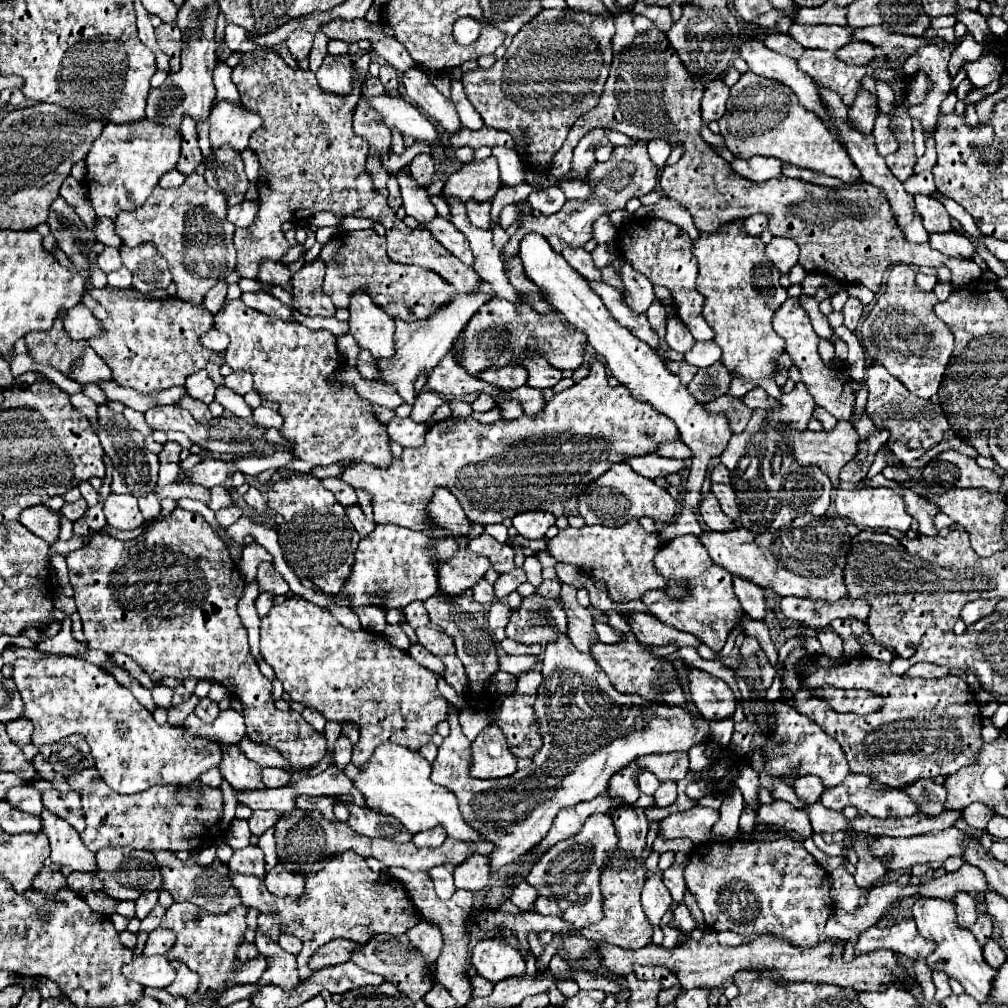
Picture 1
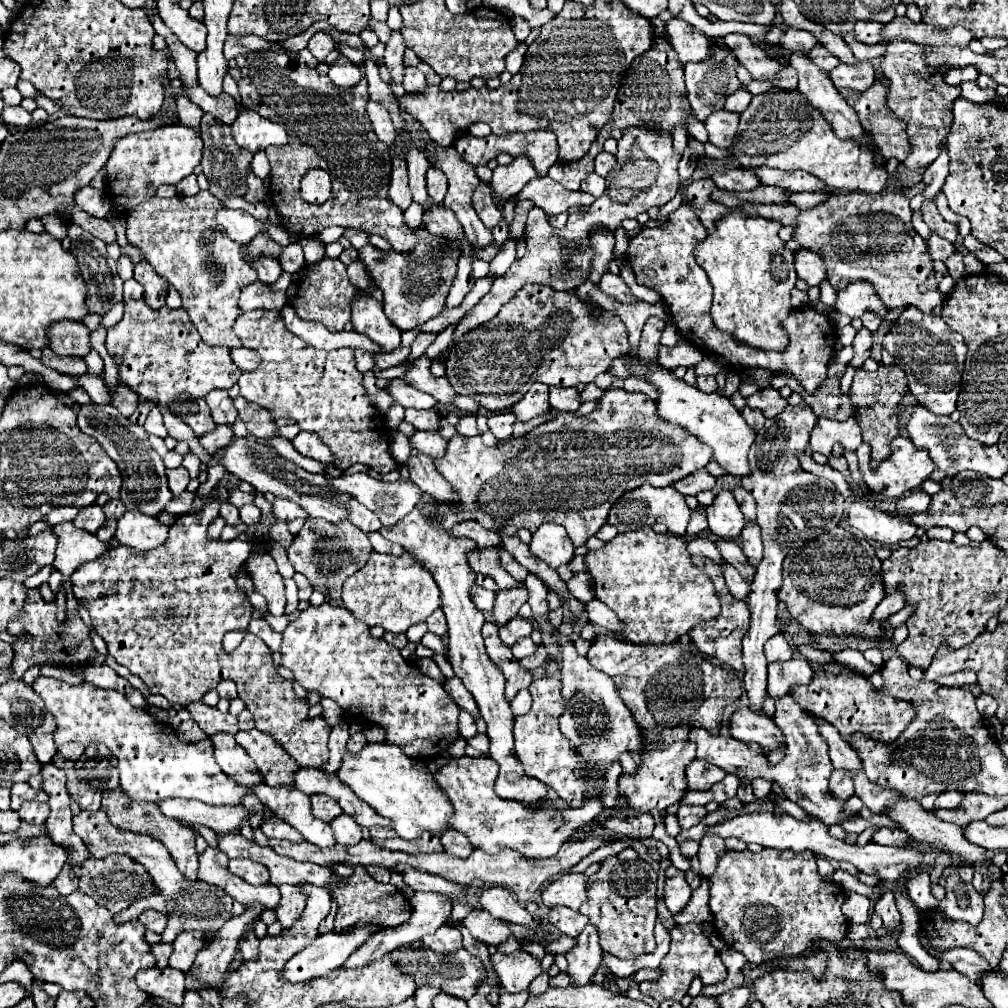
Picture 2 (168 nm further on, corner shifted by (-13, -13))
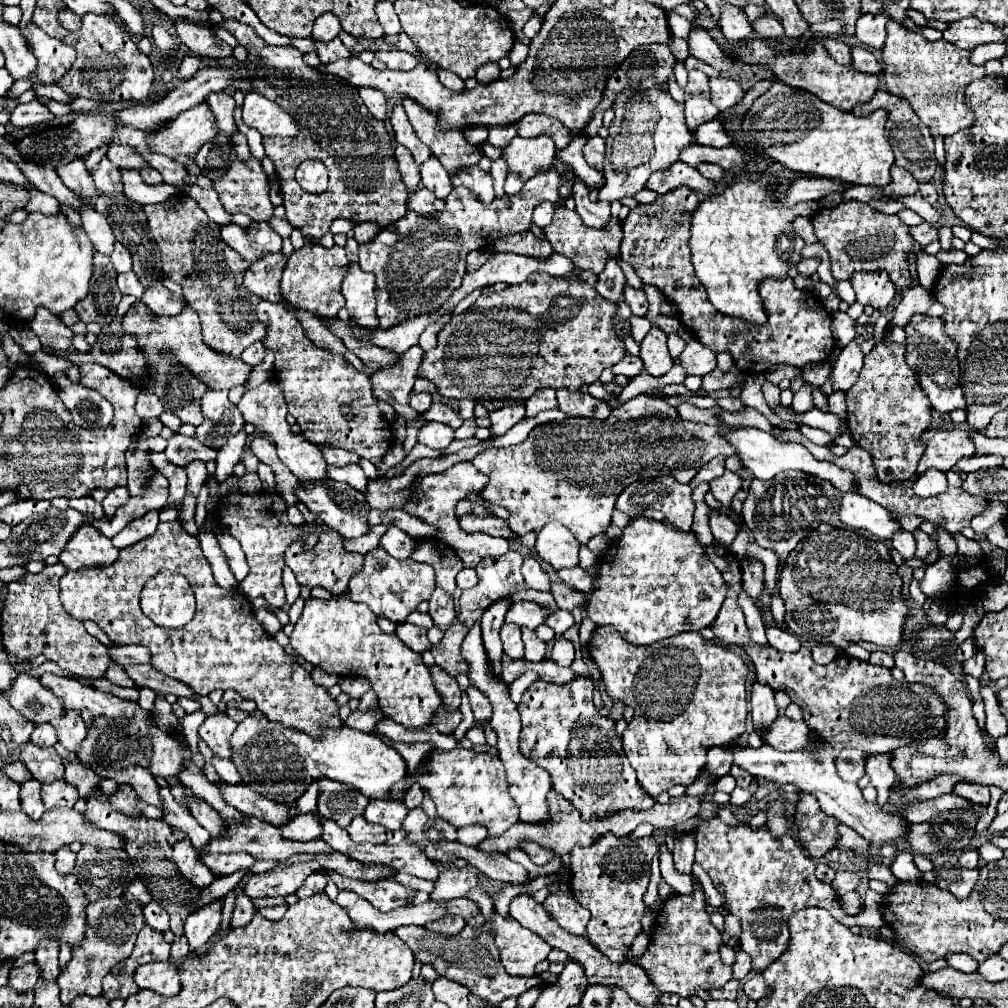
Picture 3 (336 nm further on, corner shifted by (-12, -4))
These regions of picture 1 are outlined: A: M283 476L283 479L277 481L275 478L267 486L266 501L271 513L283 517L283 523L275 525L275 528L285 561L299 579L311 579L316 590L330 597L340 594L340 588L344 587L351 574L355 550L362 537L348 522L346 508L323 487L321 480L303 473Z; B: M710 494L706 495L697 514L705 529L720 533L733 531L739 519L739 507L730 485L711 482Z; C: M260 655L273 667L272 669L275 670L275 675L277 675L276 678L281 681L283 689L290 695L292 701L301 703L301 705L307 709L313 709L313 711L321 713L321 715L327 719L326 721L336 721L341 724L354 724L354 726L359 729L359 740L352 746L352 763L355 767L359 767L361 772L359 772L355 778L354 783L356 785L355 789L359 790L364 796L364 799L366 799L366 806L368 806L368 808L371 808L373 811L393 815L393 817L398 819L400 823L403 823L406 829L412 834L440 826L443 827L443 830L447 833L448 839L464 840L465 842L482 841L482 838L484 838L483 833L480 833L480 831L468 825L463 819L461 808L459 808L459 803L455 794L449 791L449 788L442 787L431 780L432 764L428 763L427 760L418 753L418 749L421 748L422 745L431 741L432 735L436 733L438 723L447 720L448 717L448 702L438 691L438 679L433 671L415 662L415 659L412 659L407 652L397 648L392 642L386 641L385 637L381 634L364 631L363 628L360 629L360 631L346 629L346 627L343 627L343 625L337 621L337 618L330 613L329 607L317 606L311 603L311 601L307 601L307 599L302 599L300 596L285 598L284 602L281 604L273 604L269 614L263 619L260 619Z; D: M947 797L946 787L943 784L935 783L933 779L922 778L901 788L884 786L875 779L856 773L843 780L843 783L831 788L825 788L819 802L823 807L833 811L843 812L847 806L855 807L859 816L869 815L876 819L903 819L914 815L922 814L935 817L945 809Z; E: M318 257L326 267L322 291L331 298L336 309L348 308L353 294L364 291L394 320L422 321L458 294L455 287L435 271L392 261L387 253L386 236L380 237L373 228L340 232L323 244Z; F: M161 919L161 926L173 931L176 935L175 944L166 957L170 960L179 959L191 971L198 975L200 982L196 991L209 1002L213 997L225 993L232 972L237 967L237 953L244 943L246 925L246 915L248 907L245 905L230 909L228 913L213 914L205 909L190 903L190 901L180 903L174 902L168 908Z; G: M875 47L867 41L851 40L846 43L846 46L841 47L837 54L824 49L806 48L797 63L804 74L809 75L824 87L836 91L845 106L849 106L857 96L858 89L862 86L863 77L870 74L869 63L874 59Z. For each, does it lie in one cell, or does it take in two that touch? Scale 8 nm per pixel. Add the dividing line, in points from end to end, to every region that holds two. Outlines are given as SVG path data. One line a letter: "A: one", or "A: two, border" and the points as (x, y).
A: one
B: two, border (710, 494), (716, 498), (720, 508), (736, 523)
C: two, border (417, 751), (394, 742), (386, 741), (380, 743), (374, 749), (371, 756), (359, 767)
D: two, border (899, 789), (918, 806), (920, 813)
E: one
F: one
G: two, border (836, 54), (837, 57), (849, 64), (868, 67)

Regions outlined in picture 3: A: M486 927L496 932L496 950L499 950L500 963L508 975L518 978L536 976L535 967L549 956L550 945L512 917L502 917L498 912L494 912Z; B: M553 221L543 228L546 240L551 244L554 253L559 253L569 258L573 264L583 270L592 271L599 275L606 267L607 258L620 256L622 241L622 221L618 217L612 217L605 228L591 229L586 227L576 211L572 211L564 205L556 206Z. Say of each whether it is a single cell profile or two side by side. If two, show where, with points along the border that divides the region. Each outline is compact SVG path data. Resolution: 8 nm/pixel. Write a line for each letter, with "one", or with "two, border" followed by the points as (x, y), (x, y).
A: one
B: one

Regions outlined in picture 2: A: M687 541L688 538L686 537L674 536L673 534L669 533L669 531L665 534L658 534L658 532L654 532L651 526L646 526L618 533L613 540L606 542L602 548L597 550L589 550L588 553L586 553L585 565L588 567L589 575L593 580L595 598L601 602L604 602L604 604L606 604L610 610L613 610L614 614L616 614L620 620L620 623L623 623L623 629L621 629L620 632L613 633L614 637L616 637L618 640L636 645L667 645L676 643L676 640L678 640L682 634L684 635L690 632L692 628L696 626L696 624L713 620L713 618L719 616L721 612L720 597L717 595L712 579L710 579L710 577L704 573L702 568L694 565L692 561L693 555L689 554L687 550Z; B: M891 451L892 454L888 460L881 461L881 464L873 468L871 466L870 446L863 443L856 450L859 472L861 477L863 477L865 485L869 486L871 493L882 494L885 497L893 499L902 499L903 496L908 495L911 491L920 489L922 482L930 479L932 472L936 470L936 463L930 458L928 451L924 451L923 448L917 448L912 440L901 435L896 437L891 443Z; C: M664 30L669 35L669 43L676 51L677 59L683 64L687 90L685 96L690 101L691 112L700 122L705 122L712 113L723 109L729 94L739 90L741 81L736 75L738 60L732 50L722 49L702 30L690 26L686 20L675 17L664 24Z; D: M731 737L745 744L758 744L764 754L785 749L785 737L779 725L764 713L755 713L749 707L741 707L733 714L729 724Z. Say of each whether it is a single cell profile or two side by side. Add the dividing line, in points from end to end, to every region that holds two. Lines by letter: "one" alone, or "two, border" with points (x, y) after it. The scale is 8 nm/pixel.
A: one
B: one
C: two, border (715, 44), (711, 50), (711, 59), (699, 62), (690, 61), (683, 65)
D: one

